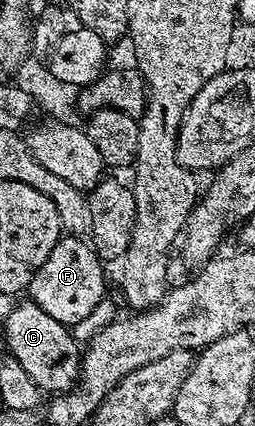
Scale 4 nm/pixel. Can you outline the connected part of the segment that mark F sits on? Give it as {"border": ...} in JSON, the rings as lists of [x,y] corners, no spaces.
{"border":[[[64,236],[46,256],[46,264],[34,272],[26,291],[27,297],[42,312],[54,316],[64,326],[75,328],[83,318],[88,318],[104,298],[105,263],[83,237]]]}

